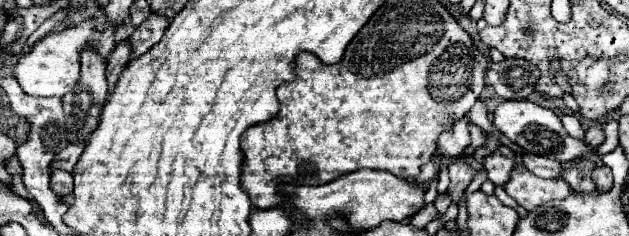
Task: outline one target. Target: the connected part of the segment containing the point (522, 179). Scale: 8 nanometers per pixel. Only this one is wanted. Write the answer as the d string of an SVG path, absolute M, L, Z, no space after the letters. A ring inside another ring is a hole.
M518 164L512 170L512 178L506 184L506 194L512 196L528 212L548 200L564 198L570 192L572 192L570 186L562 178L556 178L556 180L538 178L532 172L528 172L522 164Z

